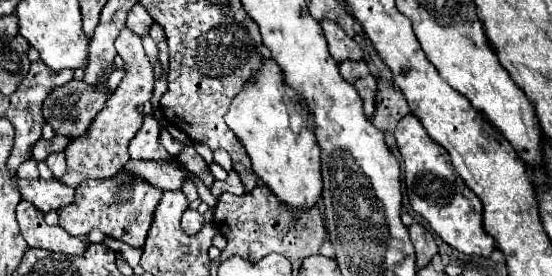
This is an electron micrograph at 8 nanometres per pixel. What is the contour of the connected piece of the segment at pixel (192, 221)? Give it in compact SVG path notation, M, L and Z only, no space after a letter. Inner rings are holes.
M186 210L182 216L182 230L186 234L196 234L204 224L208 224L206 218L202 214L198 214L196 210Z

